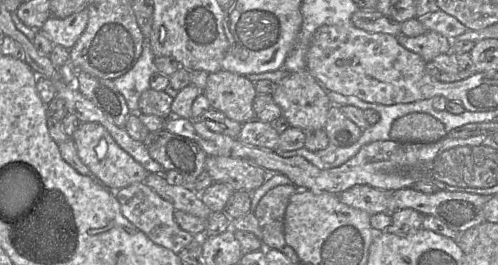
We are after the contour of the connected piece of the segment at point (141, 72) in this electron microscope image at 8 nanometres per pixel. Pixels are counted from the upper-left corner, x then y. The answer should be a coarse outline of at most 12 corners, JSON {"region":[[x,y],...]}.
{"region":[[150,44],[136,64],[113,80],[131,113],[139,113],[139,97],[157,72]]}

